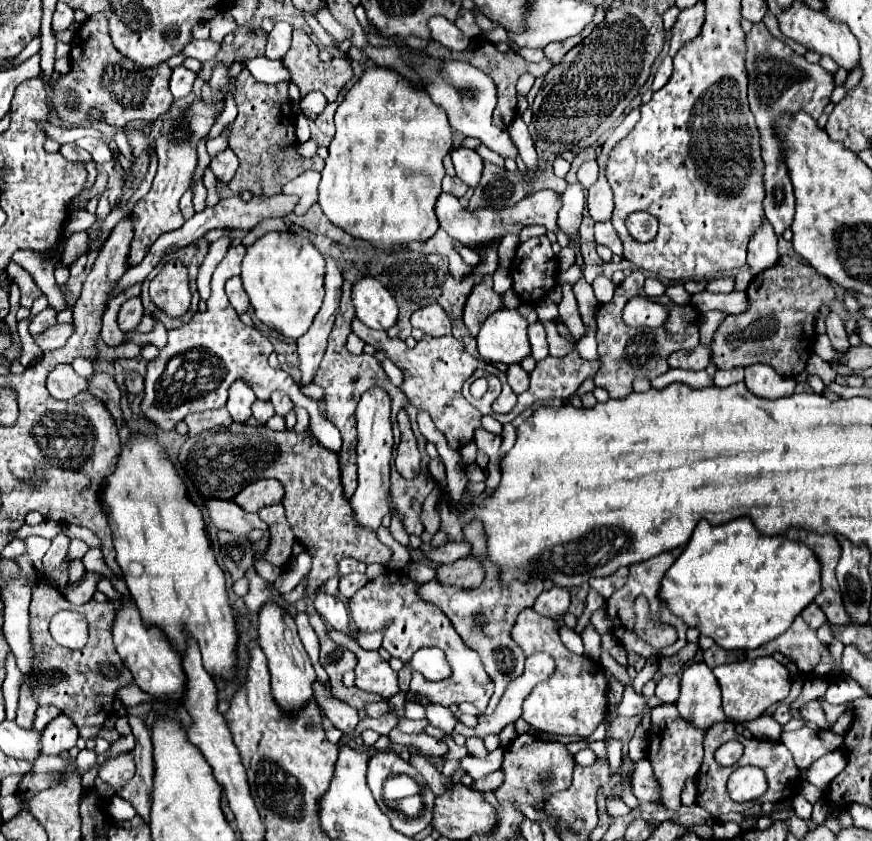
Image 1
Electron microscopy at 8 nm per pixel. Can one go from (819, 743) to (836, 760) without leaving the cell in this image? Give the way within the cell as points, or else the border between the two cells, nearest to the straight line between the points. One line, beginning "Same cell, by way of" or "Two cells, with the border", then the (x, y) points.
Two cells, with the border (804, 771), (817, 759), (842, 747)

